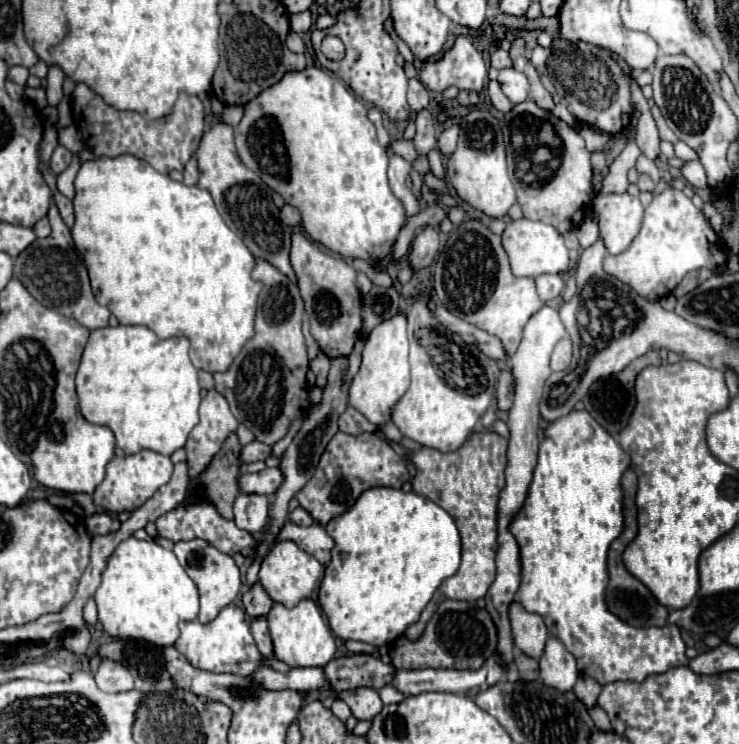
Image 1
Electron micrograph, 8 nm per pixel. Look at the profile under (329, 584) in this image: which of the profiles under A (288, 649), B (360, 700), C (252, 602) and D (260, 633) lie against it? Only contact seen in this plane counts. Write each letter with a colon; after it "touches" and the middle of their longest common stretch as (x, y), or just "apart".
A: touches (329, 626)
B: apart
C: apart
D: apart

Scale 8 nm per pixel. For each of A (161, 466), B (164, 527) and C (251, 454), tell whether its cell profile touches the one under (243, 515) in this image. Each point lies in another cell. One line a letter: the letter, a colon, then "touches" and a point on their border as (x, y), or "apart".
A: apart
B: touches (241, 528)
C: apart

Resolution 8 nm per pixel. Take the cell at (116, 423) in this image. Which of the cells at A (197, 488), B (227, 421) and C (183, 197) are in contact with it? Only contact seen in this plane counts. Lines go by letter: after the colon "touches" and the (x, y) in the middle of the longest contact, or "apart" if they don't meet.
A: apart
B: touches (198, 420)
C: touches (164, 339)

